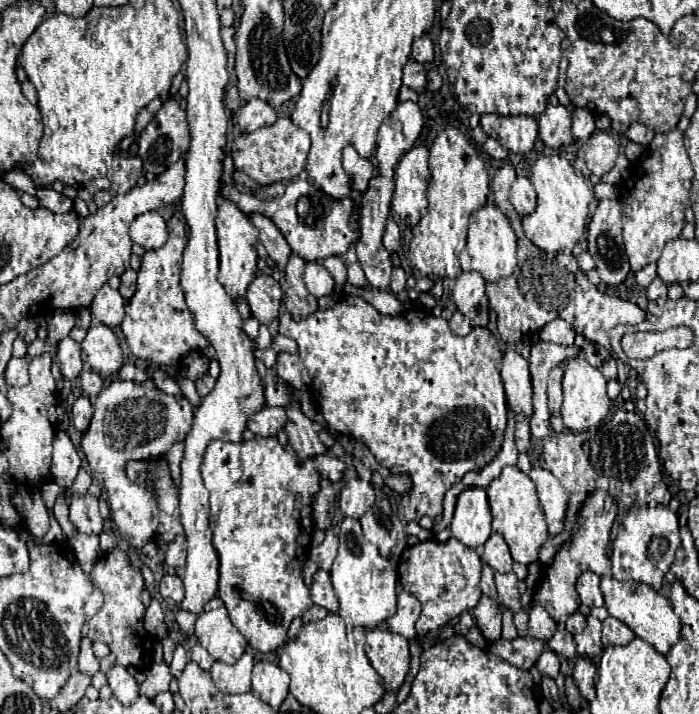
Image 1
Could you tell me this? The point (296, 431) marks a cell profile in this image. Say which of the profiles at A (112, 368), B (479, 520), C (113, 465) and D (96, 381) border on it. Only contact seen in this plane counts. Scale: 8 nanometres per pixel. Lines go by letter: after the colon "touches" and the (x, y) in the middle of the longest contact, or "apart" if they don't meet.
A: apart
B: apart
C: apart
D: apart

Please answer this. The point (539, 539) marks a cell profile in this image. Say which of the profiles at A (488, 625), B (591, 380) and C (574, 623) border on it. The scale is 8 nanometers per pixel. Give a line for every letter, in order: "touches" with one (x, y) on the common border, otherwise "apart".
A: apart
B: apart
C: apart

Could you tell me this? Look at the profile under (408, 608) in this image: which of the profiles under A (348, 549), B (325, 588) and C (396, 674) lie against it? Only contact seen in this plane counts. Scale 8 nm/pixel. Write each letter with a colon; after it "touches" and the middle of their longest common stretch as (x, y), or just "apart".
A: touches (395, 611)
B: apart
C: touches (396, 633)

